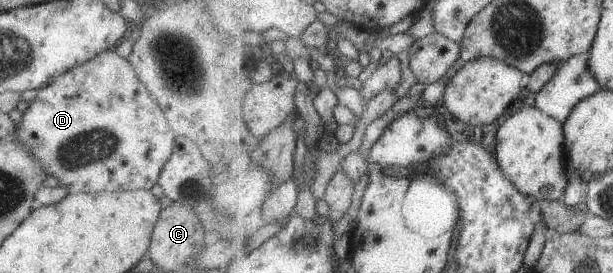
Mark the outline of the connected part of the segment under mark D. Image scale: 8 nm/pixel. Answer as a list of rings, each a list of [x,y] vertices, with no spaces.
[[[115,48],[107,50],[107,52],[101,52],[99,56],[95,56],[95,59],[89,60],[89,62],[85,62],[81,66],[75,66],[73,70],[69,70],[69,72],[62,76],[57,76],[55,80],[51,80],[49,84],[39,89],[35,100],[30,102],[29,108],[23,113],[23,118],[21,118],[21,122],[17,127],[17,140],[39,160],[39,164],[43,166],[43,170],[47,172],[47,175],[57,178],[62,187],[66,187],[69,193],[103,193],[136,189],[150,190],[155,184],[158,185],[159,176],[165,164],[167,164],[167,160],[171,158],[171,152],[175,148],[176,140],[173,134],[173,130],[169,127],[166,113],[155,103],[155,100],[149,95],[147,88],[138,80],[138,76],[135,76],[135,72],[133,72],[133,68],[128,60],[121,58]]]

